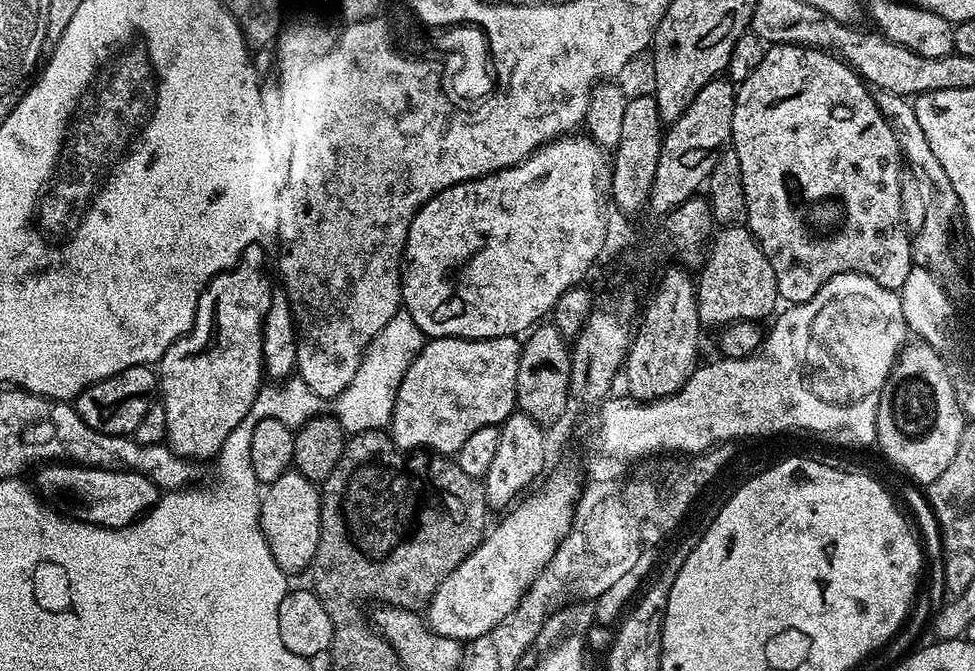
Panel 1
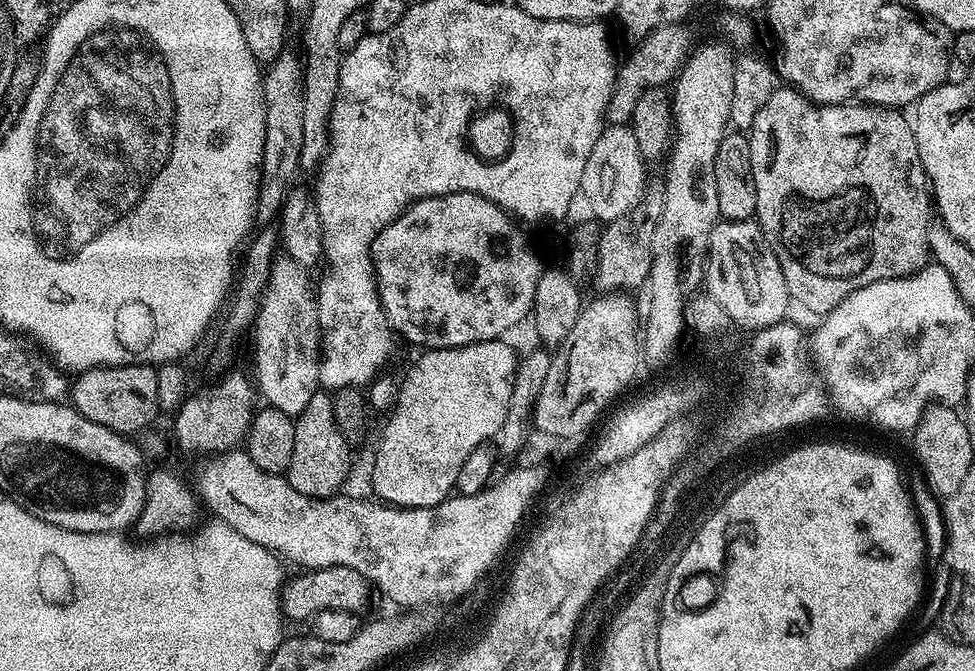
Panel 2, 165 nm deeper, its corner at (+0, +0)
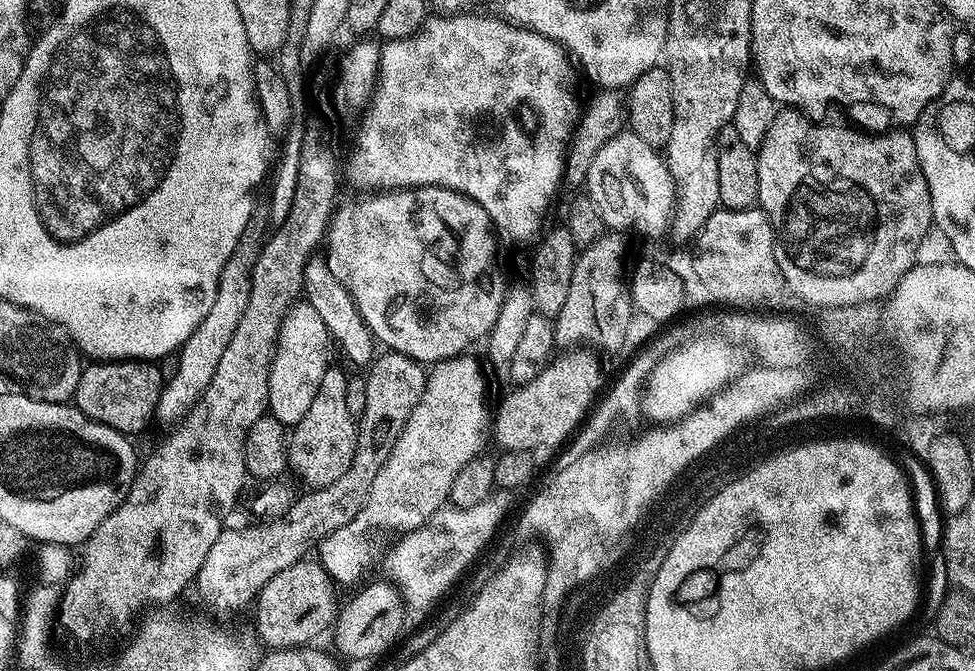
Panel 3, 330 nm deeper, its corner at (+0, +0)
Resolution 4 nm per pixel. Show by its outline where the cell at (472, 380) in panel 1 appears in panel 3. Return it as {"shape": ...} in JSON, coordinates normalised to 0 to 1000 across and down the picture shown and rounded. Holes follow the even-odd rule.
{"shape":[[[473,528],[442,544],[435,568],[435,584],[431,589],[425,611],[414,627],[414,638],[404,659],[392,700],[388,700],[388,712],[384,712],[384,724],[377,732],[372,757],[355,784],[343,790],[327,806],[326,839],[335,852],[337,866],[346,872],[347,869],[368,872],[374,863],[372,858],[381,849],[382,833],[386,829],[386,805],[382,799],[373,799],[373,793],[413,796],[438,782],[445,765],[461,750],[466,712],[470,712],[470,700],[474,700],[478,689],[489,684],[496,653],[498,656],[502,647],[503,614],[502,610],[496,610],[496,554],[492,550],[491,539],[484,528]]]}

